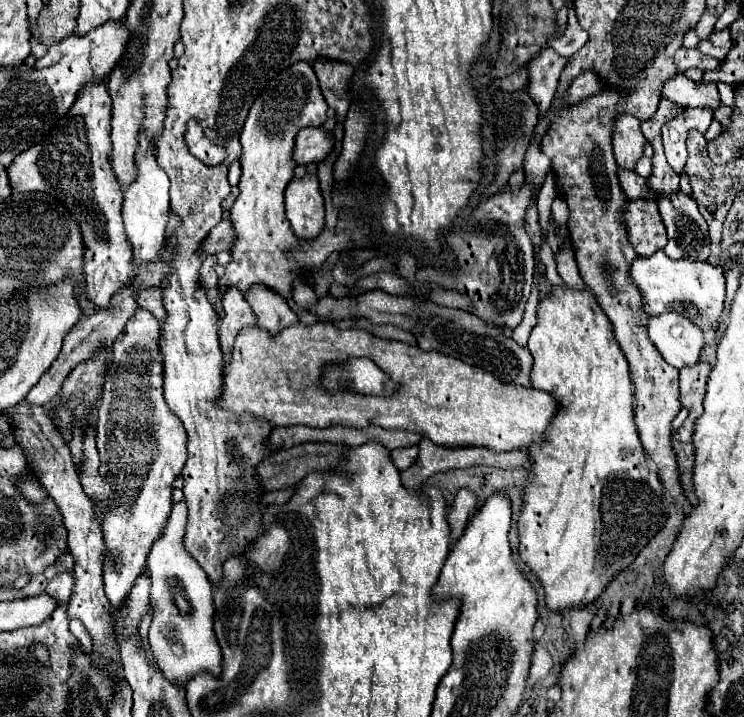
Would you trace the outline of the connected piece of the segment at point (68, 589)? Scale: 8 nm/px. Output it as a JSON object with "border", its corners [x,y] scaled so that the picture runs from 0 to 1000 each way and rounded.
{"border":[[[86,798],[86,801],[73,803],[73,806],[65,812],[62,826],[65,826],[70,834],[75,834],[81,842],[91,842],[94,828],[97,828],[97,820],[99,820],[99,801],[97,801],[97,798]]]}

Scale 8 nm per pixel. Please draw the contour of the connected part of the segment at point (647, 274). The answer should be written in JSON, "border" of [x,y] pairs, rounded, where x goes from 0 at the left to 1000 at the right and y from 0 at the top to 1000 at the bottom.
{"border":[[[884,349],[876,357],[858,357],[849,363],[847,371],[847,388],[855,393],[855,402],[860,404],[866,435],[890,438],[892,432],[911,435],[930,446],[941,460],[957,460],[968,449],[973,413],[976,413],[976,391],[968,371],[957,371],[952,365],[930,365],[925,360],[903,363],[892,354],[892,349]]]}

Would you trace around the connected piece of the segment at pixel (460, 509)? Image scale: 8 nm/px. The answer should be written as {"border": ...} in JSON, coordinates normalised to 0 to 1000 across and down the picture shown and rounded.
{"border":[[[618,683],[608,711],[602,714],[602,734],[605,734],[605,753],[608,756],[613,756],[621,748],[637,706],[640,706],[640,692],[632,683]]]}

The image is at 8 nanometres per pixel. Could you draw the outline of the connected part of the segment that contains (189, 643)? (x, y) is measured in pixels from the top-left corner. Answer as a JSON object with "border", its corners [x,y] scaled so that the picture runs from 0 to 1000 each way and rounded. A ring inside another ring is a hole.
{"border":[[[237,700],[231,706],[231,717],[204,762],[199,773],[199,795],[204,809],[204,870],[202,870],[202,907],[210,918],[215,934],[228,951],[247,960],[255,946],[280,934],[282,940],[296,940],[296,898],[290,895],[290,884],[285,879],[285,817],[280,812],[272,789],[250,770],[247,753],[250,734],[250,703]],[[242,817],[247,834],[255,840],[255,854],[242,854],[234,842],[234,820]]]}

